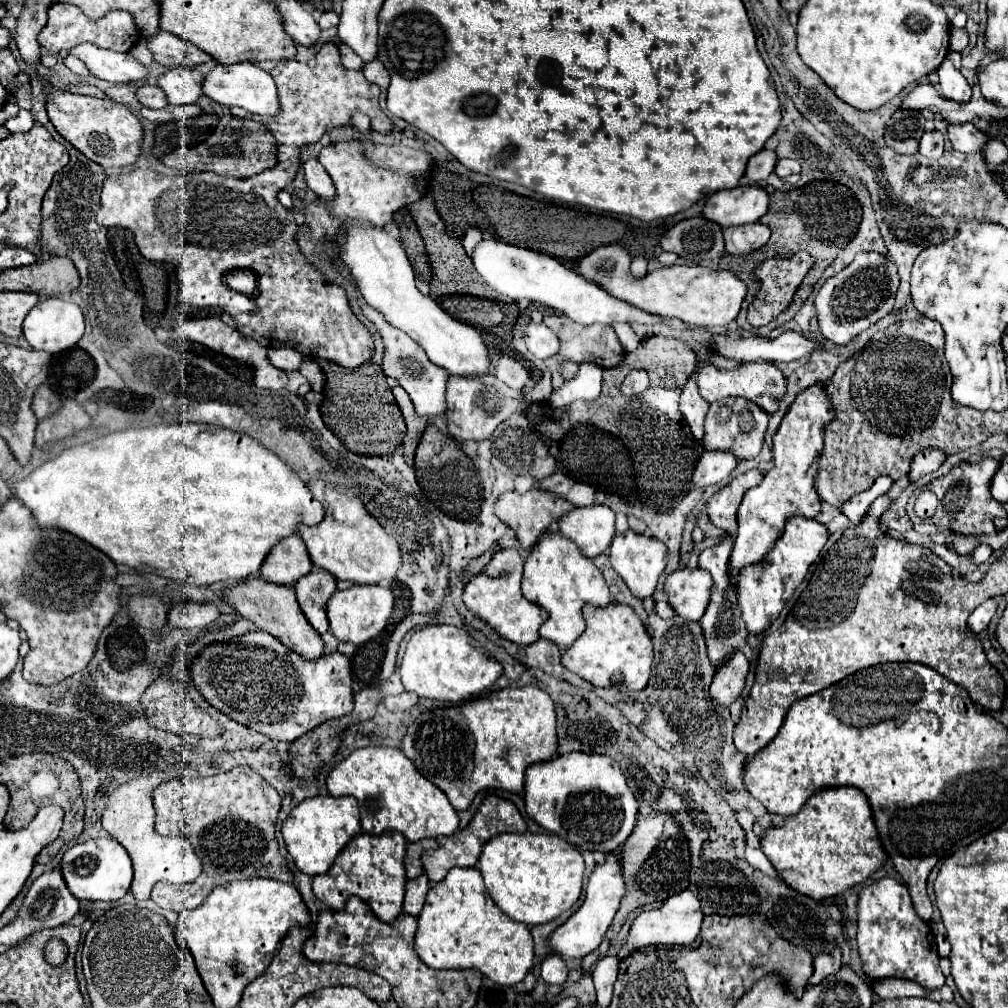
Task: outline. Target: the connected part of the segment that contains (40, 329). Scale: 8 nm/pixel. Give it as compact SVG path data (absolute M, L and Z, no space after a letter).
M48 297L38 301L38 305L24 319L24 337L32 345L32 349L40 349L46 353L60 353L74 347L84 335L84 315L82 309L60 297Z

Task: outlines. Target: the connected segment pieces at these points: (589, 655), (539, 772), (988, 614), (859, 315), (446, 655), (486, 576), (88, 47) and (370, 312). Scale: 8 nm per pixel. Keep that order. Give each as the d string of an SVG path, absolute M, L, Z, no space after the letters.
M610 603L608 607L584 605L586 631L562 655L562 665L598 687L640 691L652 669L652 637L632 607Z
M570 751L552 761L532 763L524 783L526 813L550 833L582 851L616 851L634 829L638 803L618 763L608 755Z
M988 599L988 601L984 601L980 607L976 607L974 611L972 611L972 615L968 617L968 627L978 635L978 633L982 633L986 627L988 627L988 623L990 623L990 619L992 619L992 615L996 613L996 601L994 599Z
M862 251L860 255L856 255L854 261L832 275L816 295L814 307L822 337L834 345L846 345L856 335L876 325L882 317L894 311L898 285L898 267L888 255L876 251Z
M432 623L418 629L410 637L402 657L400 673L406 691L416 693L418 697L464 703L470 697L490 689L492 683L502 675L502 665L484 649L472 645L472 637L466 629L446 623Z
M498 549L490 563L480 571L480 575L472 577L470 583L464 589L464 603L468 609L472 609L480 619L484 619L492 629L496 629L504 639L510 639L518 645L530 645L540 639L538 629L548 619L548 611L538 607L536 603L530 603L524 599L520 591L520 579L522 579L522 565L516 549Z
M82 43L74 47L72 53L88 67L90 75L110 83L142 81L148 77L148 69L140 65L130 53L100 49L94 43Z
M360 299L360 303L362 303L364 315L370 321L376 323L376 329L378 329L378 333L382 335L382 339L386 343L386 355L384 355L384 363L382 363L384 373L390 375L390 377L396 377L396 381L406 389L406 393L410 395L410 399L412 399L414 409L416 409L418 415L422 415L422 417L438 417L438 415L444 415L446 413L446 399L444 399L444 395L446 395L446 383L448 383L450 373L444 371L444 369L440 369L438 365L434 365L426 357L424 349L416 341L408 339L406 333L402 333L402 331L394 329L392 325L388 325L384 321L384 317L380 317L378 311L372 309L364 299Z

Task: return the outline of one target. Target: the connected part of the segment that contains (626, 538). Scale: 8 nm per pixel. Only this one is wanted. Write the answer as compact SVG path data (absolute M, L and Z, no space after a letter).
M628 529L626 533L614 535L610 551L608 551L608 557L610 557L610 563L612 563L614 571L624 579L628 589L638 599L652 597L652 593L656 589L656 583L658 583L658 577L666 569L666 547L664 547L664 543Z

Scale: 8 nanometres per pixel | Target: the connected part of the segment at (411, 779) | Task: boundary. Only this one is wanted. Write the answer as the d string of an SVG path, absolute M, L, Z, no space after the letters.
M364 747L352 751L344 761L340 761L326 777L326 787L330 795L352 795L360 803L362 829L370 835L380 835L386 829L400 831L408 841L420 841L424 837L450 837L458 831L458 813L452 809L448 797L426 777L422 777L416 767L406 759L406 755L396 747Z

